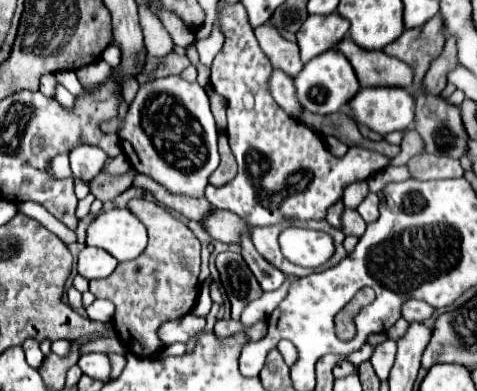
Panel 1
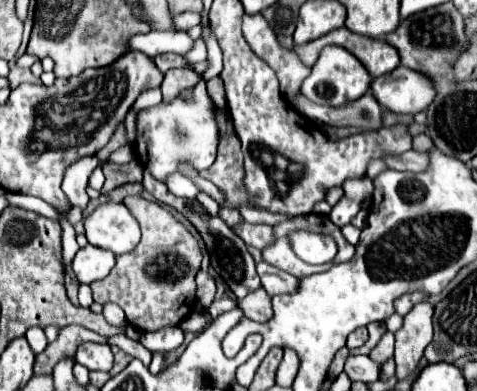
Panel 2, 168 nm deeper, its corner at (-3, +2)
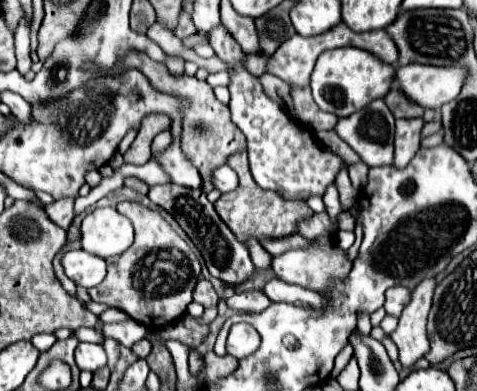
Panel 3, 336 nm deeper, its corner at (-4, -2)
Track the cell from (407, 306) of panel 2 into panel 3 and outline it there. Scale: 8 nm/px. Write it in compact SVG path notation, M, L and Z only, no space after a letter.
M396 285L392 289L386 291L386 301L384 301L384 309L388 315L394 315L394 317L400 317L402 309L408 305L410 301L410 291L402 285Z

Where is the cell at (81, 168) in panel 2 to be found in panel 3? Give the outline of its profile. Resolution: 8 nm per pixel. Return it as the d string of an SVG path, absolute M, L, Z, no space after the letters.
M60 199L44 207L50 221L62 229L68 229L74 217L74 199Z

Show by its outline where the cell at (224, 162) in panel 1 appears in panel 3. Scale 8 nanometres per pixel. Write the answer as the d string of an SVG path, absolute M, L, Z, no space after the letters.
M236 153L228 159L228 165L238 173L240 185L232 193L224 193L216 203L216 213L220 219L228 225L228 229L238 237L240 243L246 243L250 237L262 241L262 239L280 239L296 233L296 225L302 219L308 219L314 215L314 211L306 205L306 201L288 201L280 197L278 193L260 189L248 169L248 157L246 153Z

